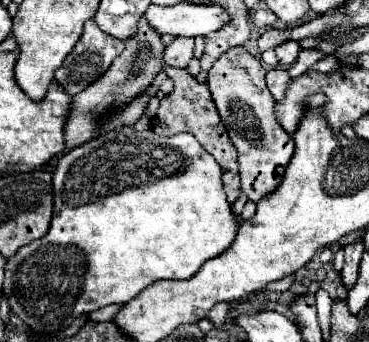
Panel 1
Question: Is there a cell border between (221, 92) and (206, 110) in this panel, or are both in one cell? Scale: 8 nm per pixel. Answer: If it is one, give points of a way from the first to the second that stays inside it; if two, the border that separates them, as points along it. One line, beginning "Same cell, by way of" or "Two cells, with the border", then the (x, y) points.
Two cells, with the border (206, 82), (210, 87), (212, 100), (214, 100), (214, 104), (216, 104), (216, 108), (220, 113), (220, 118), (226, 127), (226, 132), (232, 141)

